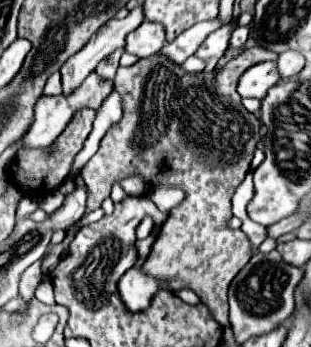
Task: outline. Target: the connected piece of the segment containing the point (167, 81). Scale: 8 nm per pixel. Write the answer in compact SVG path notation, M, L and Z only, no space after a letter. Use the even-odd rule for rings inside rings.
M254 46L250 50L244 50L240 56L230 60L222 70L216 70L214 74L188 74L180 64L172 62L164 54L154 54L148 58L138 60L136 64L128 68L118 68L114 90L122 94L124 100L124 116L118 124L114 124L102 138L98 152L86 162L86 166L80 170L80 176L86 182L88 188L88 202L86 212L92 212L100 208L102 200L110 196L112 182L116 178L126 178L130 174L142 174L150 186L162 184L174 184L180 186L186 194L182 206L170 210L168 220L160 227L156 236L156 242L142 264L142 270L162 280L164 290L178 292L182 288L190 288L198 294L198 298L208 306L212 316L220 322L226 322L228 326L228 298L226 290L232 278L246 266L246 262L252 258L252 244L248 236L242 230L230 230L226 228L226 222L232 218L230 210L230 198L238 184L244 180L246 172L250 170L250 162L256 150L256 144L260 142L260 120L244 110L240 104L240 96L236 92L240 74L250 66L264 60L276 60L278 54ZM184 130L194 130L192 138ZM162 240L176 240L178 244L160 244Z

